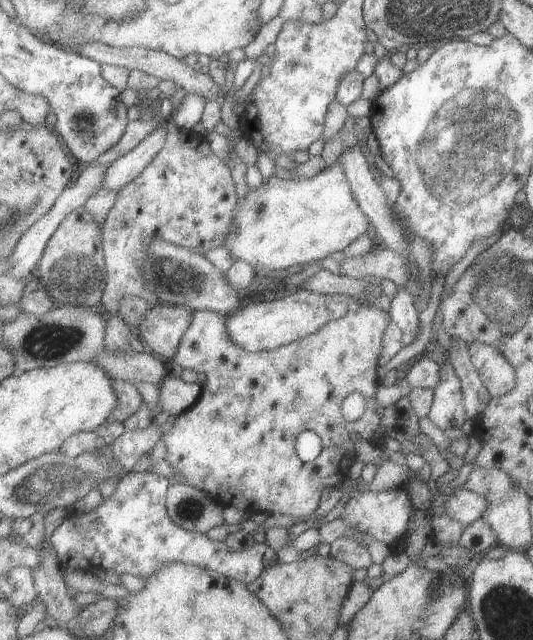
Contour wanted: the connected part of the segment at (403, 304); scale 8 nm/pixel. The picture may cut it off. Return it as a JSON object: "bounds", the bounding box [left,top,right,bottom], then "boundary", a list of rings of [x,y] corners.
{"bounds":[388,286,419,346],"boundary":[[[399,286],[391,299],[388,314],[402,331],[403,346],[413,343],[417,339],[419,314],[415,308],[413,295],[404,286]]]}

